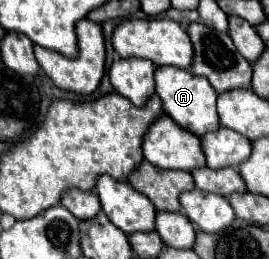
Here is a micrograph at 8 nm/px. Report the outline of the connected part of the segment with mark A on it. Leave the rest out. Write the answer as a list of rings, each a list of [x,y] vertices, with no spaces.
[[[157,66],[155,68],[155,92],[161,98],[163,112],[173,118],[181,128],[189,130],[195,136],[203,136],[207,132],[217,130],[219,118],[217,118],[217,92],[211,88],[211,84],[203,76],[195,76],[189,70],[173,68],[173,66]]]

